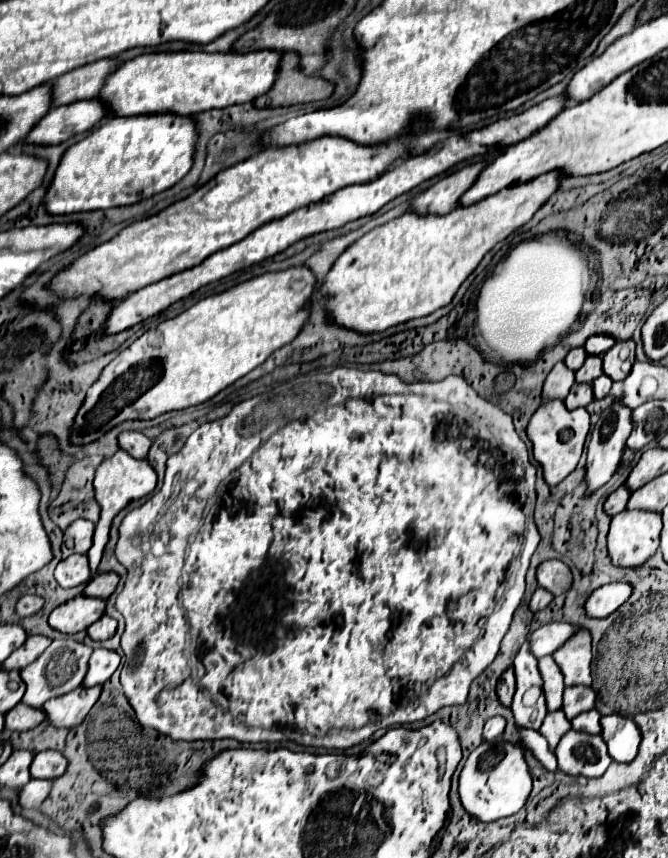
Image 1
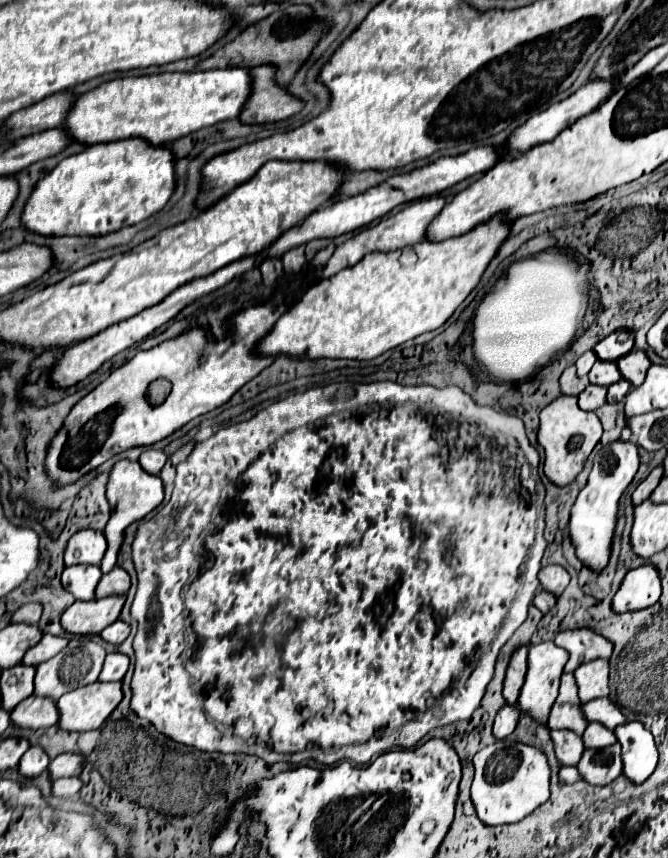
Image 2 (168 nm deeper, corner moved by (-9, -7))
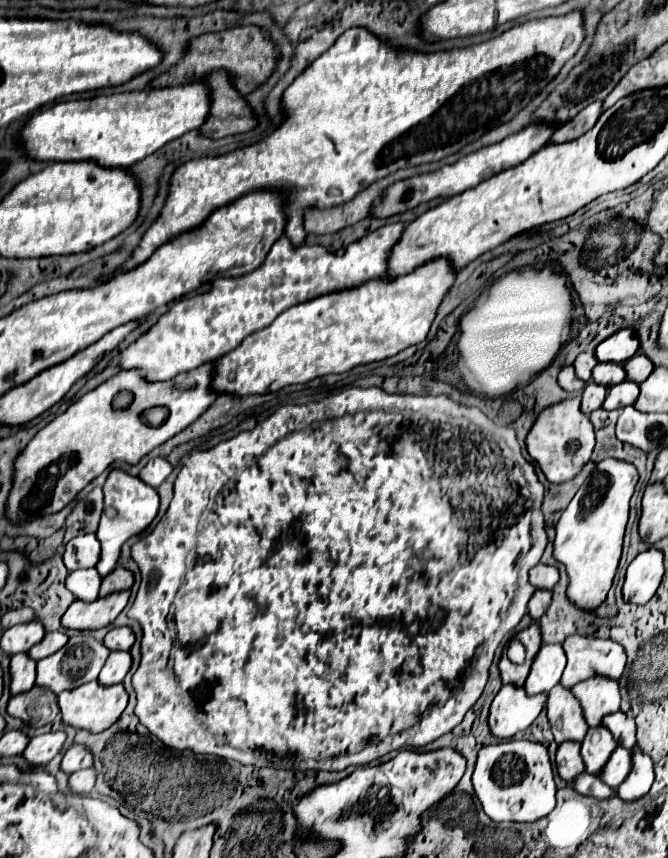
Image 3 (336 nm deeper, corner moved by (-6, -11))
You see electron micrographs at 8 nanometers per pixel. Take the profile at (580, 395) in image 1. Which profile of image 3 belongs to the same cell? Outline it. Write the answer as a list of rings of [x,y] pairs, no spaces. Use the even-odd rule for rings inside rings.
[[[588,382],[588,386],[582,392],[582,412],[590,414],[590,412],[598,410],[602,406],[604,398],[606,398],[606,388],[600,384]]]

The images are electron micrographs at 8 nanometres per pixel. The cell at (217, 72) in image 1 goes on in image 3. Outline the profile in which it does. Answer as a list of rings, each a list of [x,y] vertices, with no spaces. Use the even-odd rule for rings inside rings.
[[[208,84],[144,88],[110,96],[58,102],[34,114],[20,132],[24,150],[36,160],[96,160],[108,168],[130,168],[164,144],[198,130],[208,118]]]

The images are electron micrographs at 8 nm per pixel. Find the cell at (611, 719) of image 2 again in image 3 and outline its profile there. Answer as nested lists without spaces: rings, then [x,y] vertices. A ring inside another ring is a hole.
[[[614,712],[614,714],[604,716],[602,724],[612,732],[614,740],[620,746],[632,748],[636,744],[636,724],[624,712]]]

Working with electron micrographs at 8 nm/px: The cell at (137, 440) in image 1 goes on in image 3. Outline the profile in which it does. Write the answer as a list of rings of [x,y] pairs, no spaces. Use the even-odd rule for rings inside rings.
[[[152,458],[142,470],[140,470],[140,480],[150,484],[152,488],[158,488],[166,476],[172,472],[172,464],[166,458]]]

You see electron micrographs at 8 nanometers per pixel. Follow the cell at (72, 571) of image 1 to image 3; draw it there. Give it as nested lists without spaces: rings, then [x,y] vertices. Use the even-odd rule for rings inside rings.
[[[96,568],[88,570],[76,570],[66,576],[66,588],[80,600],[92,602],[98,598],[98,588],[100,588],[100,574]]]

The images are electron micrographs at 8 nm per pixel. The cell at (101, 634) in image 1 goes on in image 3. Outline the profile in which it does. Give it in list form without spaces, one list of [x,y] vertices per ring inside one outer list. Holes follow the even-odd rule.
[[[112,628],[104,636],[104,646],[108,650],[130,650],[134,644],[134,632],[130,628]]]

